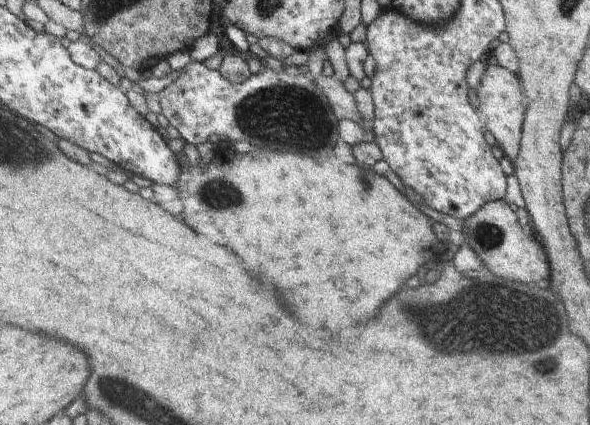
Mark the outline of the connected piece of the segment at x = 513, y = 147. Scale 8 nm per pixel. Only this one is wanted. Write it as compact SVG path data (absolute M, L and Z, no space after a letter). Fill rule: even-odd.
M496 64L488 67L481 83L477 90L479 93L478 110L487 122L490 119L490 109L492 109L492 121L490 121L488 129L494 131L494 135L504 143L506 154L512 160L516 160L521 155L523 129L531 103L528 94L524 90L523 80L506 66ZM496 111L498 111L498 125L496 125Z

